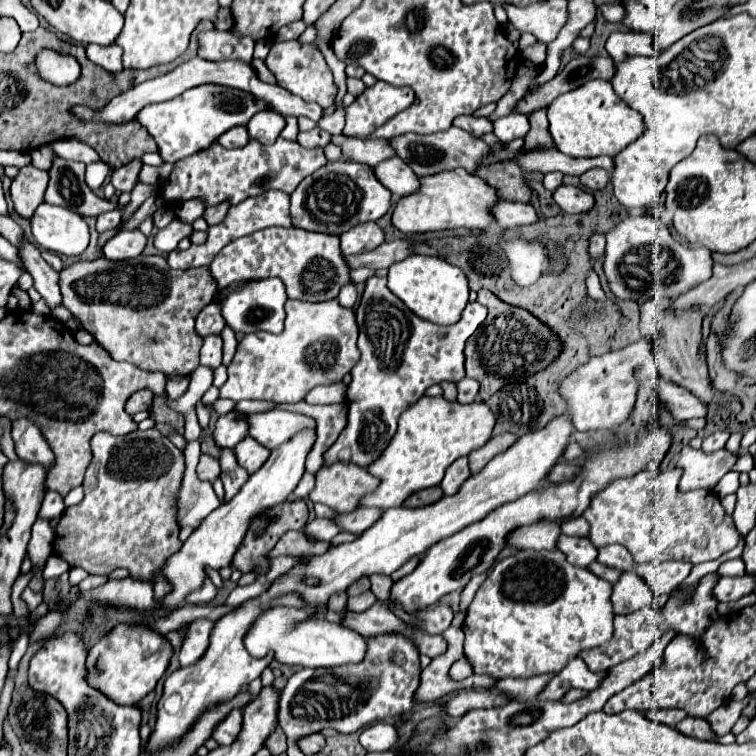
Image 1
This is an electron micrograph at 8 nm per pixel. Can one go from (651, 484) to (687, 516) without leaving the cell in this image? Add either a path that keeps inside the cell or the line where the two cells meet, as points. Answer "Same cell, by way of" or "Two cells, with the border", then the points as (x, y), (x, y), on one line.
Same cell, by way of (670, 498)

